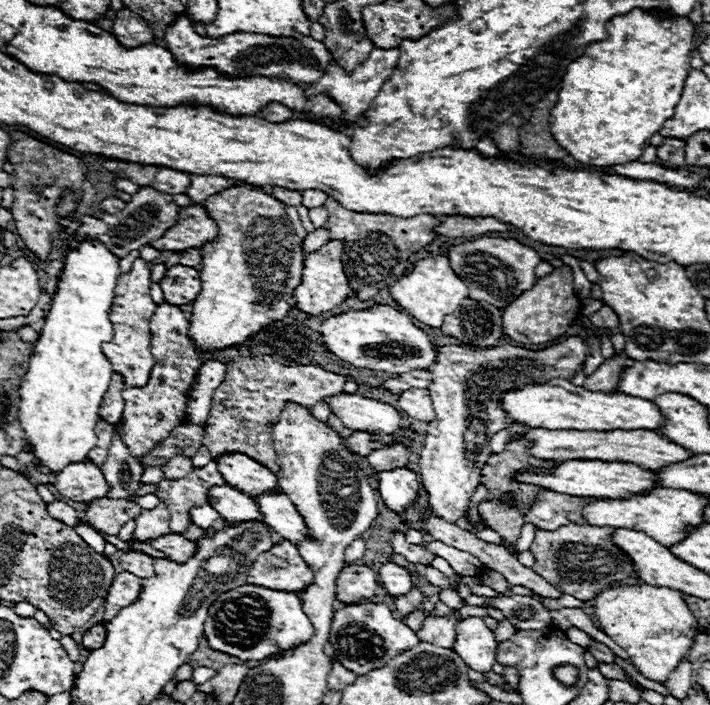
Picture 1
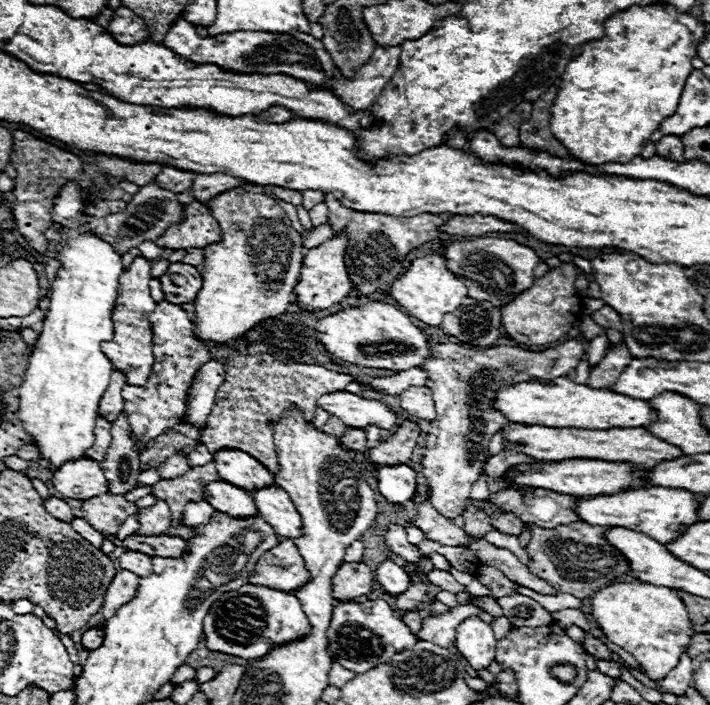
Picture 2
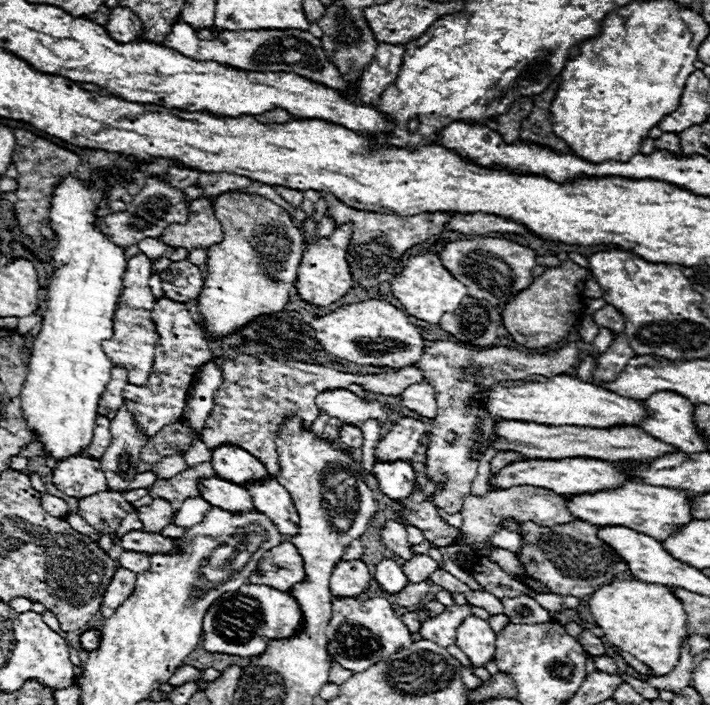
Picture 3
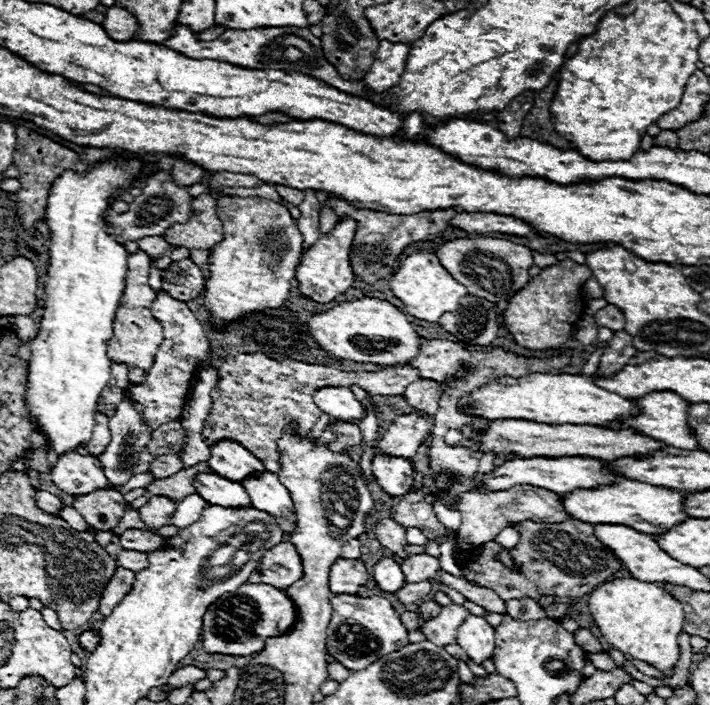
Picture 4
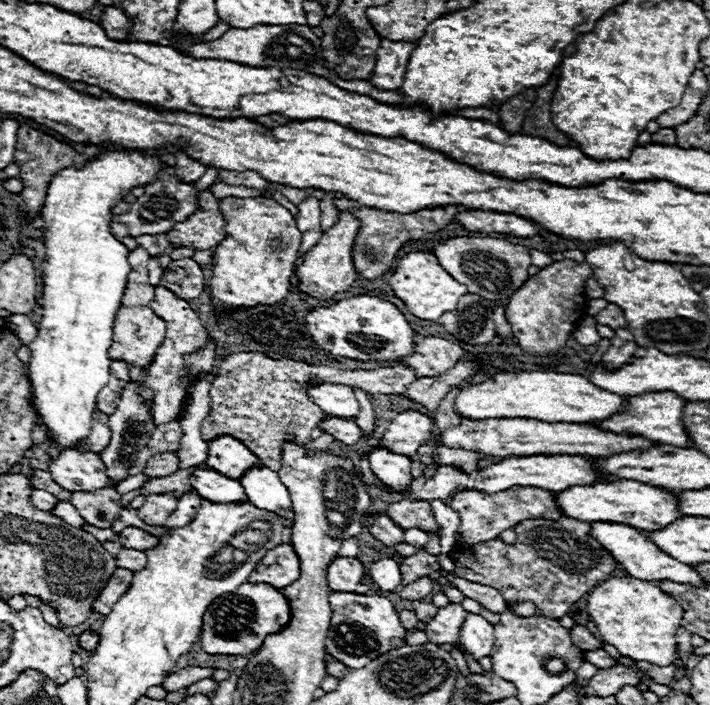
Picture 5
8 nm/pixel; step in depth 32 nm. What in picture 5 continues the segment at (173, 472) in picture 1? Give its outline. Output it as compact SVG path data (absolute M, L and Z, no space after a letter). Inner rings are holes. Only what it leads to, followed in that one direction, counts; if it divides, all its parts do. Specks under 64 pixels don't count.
M162 452L162 454L154 454L144 468L146 476L168 476L172 472L178 470L178 458L172 452Z

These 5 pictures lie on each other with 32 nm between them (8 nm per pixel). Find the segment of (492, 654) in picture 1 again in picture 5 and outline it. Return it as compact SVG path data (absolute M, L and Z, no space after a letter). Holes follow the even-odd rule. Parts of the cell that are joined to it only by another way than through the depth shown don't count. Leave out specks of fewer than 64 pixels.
M468 614L462 632L460 632L460 646L464 646L474 658L490 656L494 644L494 624L484 620L480 614Z

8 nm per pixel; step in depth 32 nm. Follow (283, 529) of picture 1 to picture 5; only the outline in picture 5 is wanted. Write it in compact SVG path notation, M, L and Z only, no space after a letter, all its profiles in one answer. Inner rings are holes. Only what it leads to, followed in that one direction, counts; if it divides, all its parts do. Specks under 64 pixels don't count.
M258 464L244 472L240 478L248 500L262 510L272 510L284 518L284 526L294 522L294 510L290 502L288 488L278 478L278 472L272 472L268 466Z

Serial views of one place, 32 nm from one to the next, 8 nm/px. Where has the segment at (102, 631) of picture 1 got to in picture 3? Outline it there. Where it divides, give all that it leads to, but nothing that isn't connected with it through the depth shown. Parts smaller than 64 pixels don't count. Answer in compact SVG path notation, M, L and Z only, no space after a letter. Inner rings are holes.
M86 630L86 632L80 636L80 644L82 644L82 648L88 650L88 652L96 650L98 644L100 644L100 640L102 640L100 630Z

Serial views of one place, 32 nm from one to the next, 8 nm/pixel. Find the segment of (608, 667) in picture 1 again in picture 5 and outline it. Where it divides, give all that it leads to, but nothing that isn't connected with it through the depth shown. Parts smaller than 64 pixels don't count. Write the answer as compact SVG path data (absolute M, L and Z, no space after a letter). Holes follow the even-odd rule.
M598 648L598 650L586 650L584 652L584 658L588 662L592 662L594 666L598 666L598 668L608 668L608 666L614 664L612 656L606 650L602 650L602 648Z

